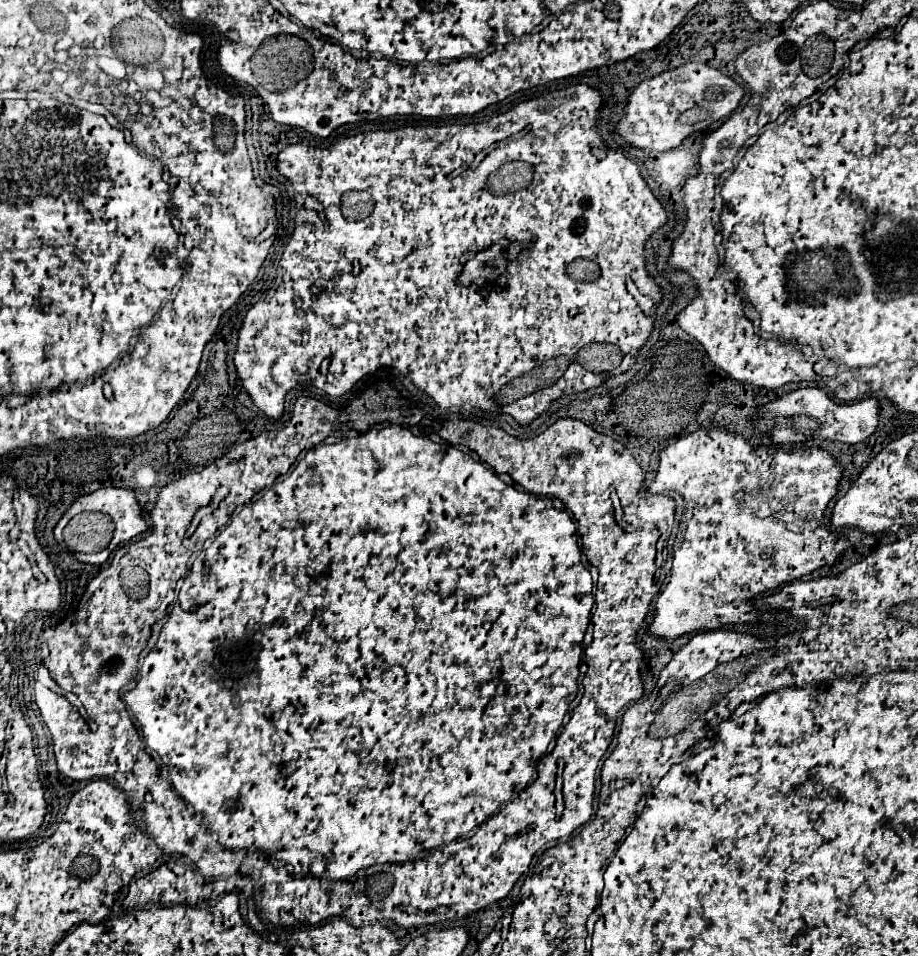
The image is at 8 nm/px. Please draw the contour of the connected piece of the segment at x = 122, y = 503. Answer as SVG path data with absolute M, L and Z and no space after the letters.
M102 487L102 489L98 489L98 491L80 495L80 497L70 505L70 509L62 515L62 519L60 519L58 525L54 527L54 537L57 541L62 539L63 529L66 523L68 523L68 519L72 519L84 511L102 511L102 513L106 513L106 515L114 521L114 537L112 537L112 541L108 547L100 552L89 554L77 553L75 557L78 561L82 561L82 563L90 565L105 563L116 547L128 543L132 537L136 537L136 535L140 535L140 533L144 533L144 531L148 529L148 525L146 525L144 519L142 519L142 509L140 509L140 505L138 505L138 501L136 501L136 497L134 497L134 491L130 491L130 489L116 489L116 487Z

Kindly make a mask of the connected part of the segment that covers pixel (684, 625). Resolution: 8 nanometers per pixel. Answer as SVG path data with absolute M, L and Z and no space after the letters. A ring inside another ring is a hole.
M698 429L678 439L660 455L656 481L648 489L652 493L662 493L664 489L678 491L686 501L686 509L674 541L672 577L656 601L656 615L650 625L652 635L676 639L678 635L690 631L714 631L728 623L754 623L756 619L772 621L770 615L754 609L748 611L748 601L752 597L760 597L760 593L780 587L782 583L796 581L802 575L820 569L822 565L832 565L848 547L846 539L822 527L824 509L836 495L842 467L822 449L808 449L802 455L784 453L782 459L782 465L780 461L778 465L764 463L764 449L746 445L742 435L706 429ZM764 501L768 501L770 515L758 517L756 513L760 513L760 505ZM792 501L794 511L788 511Z

